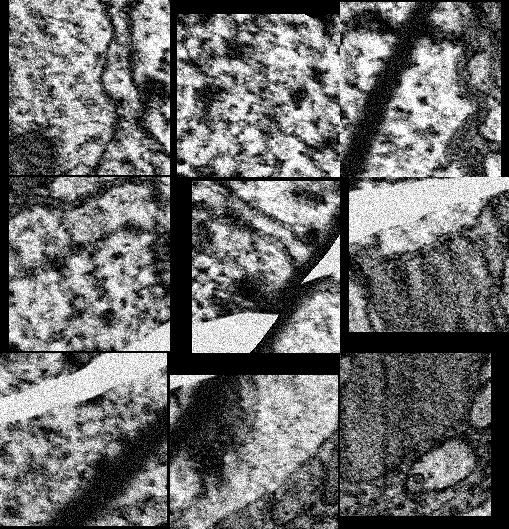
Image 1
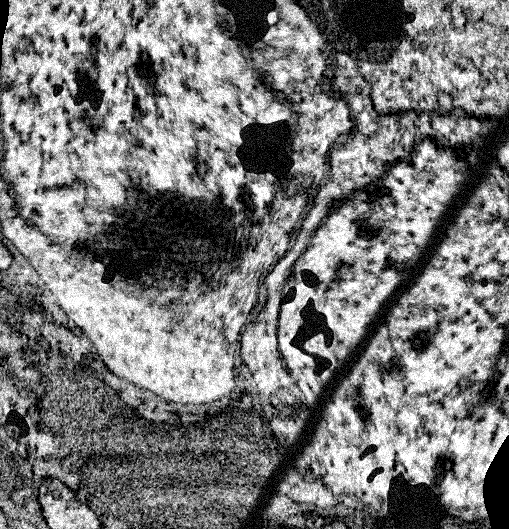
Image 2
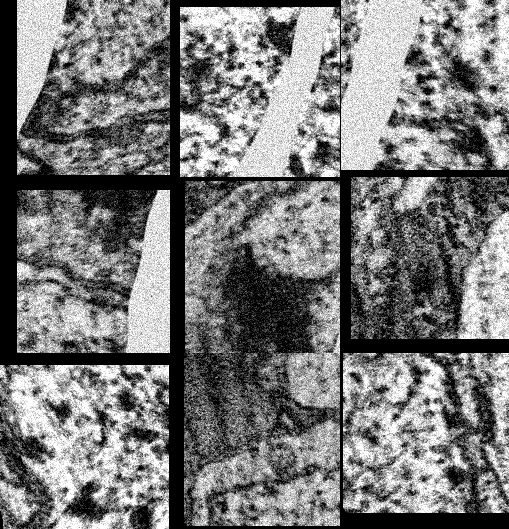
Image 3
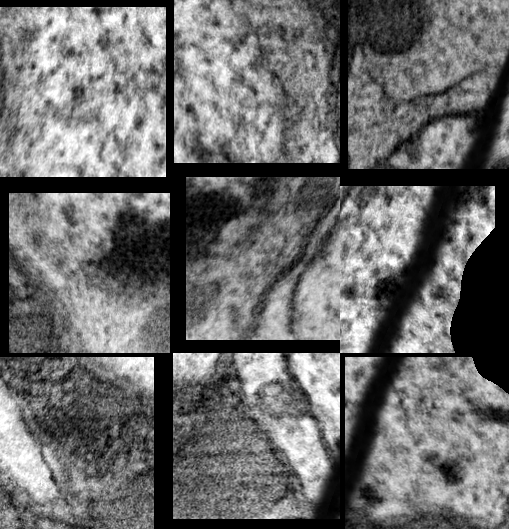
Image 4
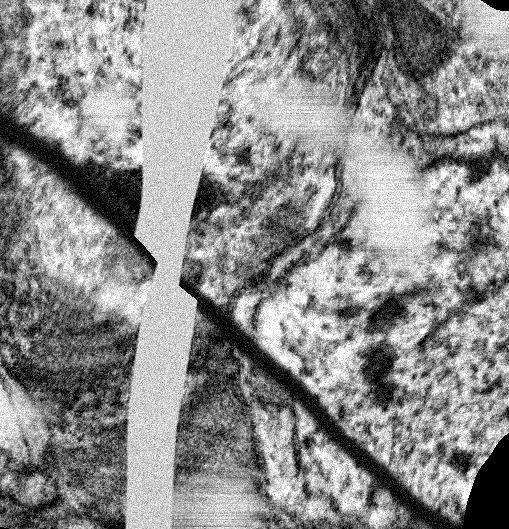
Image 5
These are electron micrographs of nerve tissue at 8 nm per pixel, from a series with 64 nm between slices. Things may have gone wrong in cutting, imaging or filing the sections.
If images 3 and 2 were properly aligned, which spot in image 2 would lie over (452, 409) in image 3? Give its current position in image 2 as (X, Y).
(474, 141)

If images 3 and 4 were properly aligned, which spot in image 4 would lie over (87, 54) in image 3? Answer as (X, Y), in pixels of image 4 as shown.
(254, 136)

